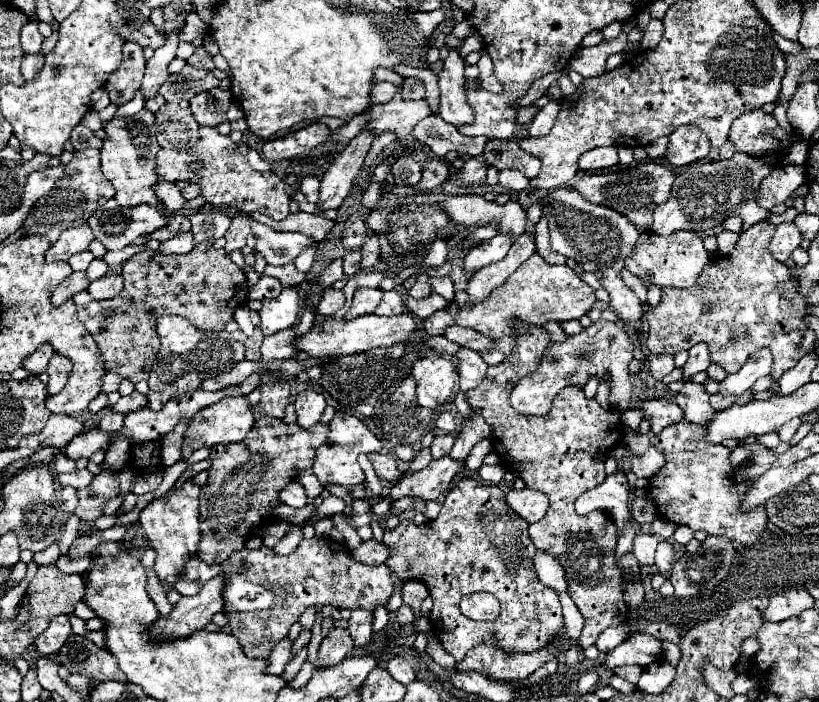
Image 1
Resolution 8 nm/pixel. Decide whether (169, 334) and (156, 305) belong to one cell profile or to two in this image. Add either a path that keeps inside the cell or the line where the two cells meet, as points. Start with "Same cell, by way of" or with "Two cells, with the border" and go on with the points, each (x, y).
Two cells, with the border (148, 381), (150, 370), (153, 363), (155, 363), (161, 346), (161, 340), (157, 331), (157, 321), (160, 316), (181, 316), (198, 330), (225, 330)

